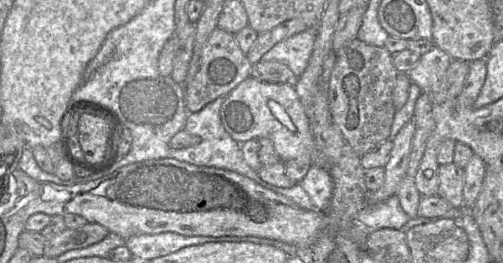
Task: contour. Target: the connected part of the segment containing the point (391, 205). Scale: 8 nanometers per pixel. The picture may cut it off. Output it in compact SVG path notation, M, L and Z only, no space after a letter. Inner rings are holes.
M397 195L380 203L369 201L357 215L357 222L369 231L381 228L402 230L409 219L410 217L401 207Z

